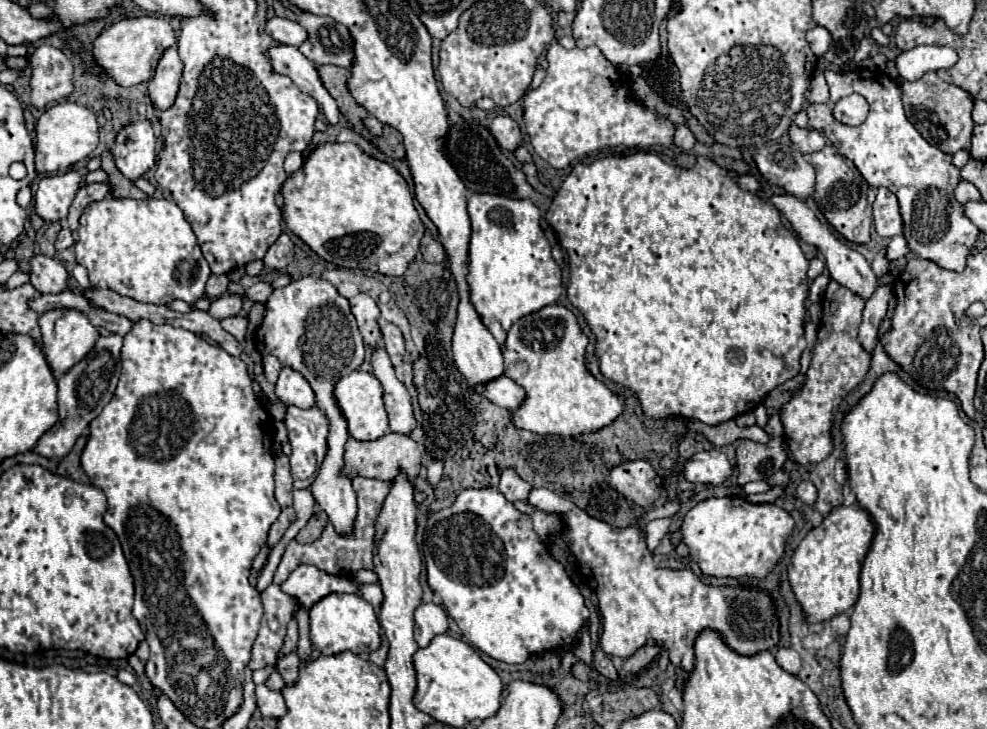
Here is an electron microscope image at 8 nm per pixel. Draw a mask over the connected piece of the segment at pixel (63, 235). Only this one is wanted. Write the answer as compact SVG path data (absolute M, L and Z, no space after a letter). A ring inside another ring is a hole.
M64 224L62 226L62 230L60 230L60 234L58 234L58 240L56 240L56 250L60 252L60 250L66 250L66 248L70 248L74 244L74 234L72 234L72 230Z

